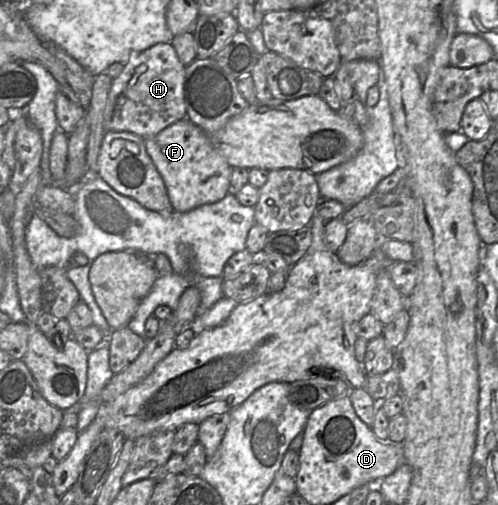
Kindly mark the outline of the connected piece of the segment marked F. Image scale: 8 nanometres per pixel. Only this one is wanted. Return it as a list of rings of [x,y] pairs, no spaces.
[[[188,118],[145,139],[146,151],[161,175],[175,211],[188,212],[223,199],[230,191],[231,167],[214,147],[209,135]]]

